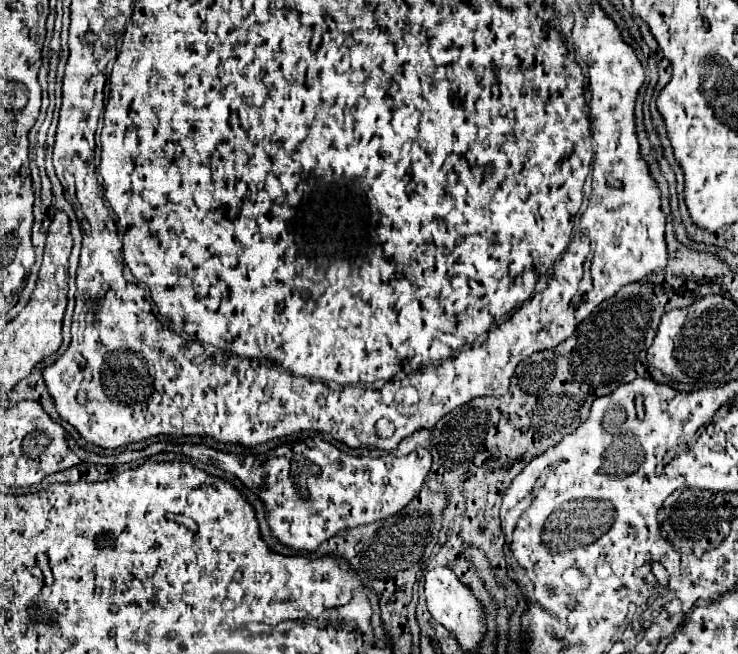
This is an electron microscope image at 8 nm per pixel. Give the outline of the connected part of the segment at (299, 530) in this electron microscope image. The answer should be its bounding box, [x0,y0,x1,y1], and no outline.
[189,436,431,552]

